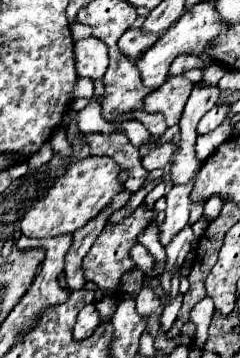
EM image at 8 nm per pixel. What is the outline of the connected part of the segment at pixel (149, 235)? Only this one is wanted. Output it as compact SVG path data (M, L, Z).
M156 222L150 224L147 230L138 236L138 242L154 256L156 260L154 269L160 277L164 273L167 258L165 248L159 241L159 228Z

